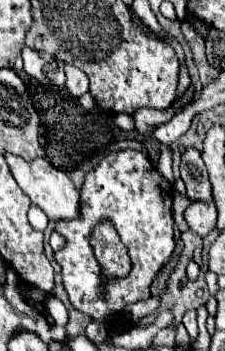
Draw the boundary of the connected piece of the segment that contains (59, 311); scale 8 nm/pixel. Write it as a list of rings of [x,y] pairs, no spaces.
[[[53,293],[47,295],[45,307],[47,307],[49,315],[55,319],[57,325],[65,325],[65,323],[67,323],[67,309],[65,309],[65,305],[63,305],[57,297],[53,297]]]

